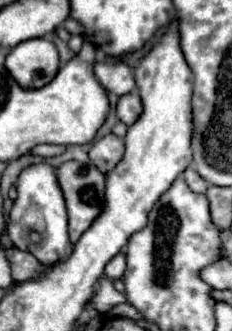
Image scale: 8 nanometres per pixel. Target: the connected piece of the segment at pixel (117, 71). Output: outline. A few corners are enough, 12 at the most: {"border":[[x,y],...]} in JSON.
{"border":[[120,61],[96,63],[96,79],[116,95],[136,87],[132,69]]}

